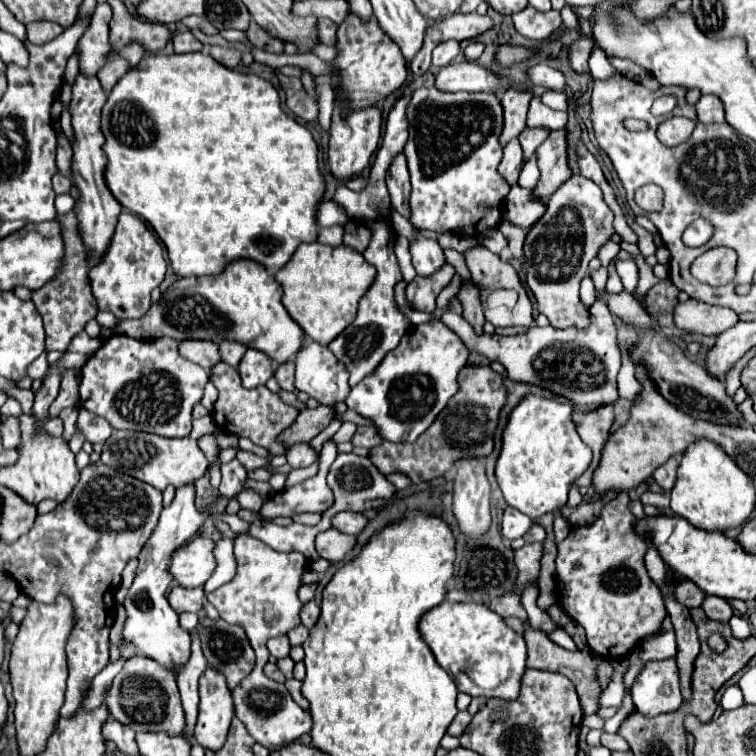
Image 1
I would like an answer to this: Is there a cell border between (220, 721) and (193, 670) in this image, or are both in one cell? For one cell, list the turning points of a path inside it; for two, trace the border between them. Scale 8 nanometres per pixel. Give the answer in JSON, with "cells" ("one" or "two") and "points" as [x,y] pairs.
{"cells":"two","points":[[192,741],[199,711],[199,680],[201,679],[203,672],[206,671],[206,669],[209,666]]}

